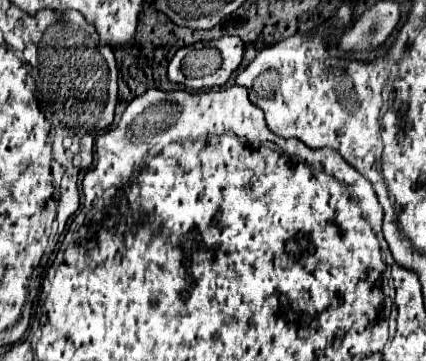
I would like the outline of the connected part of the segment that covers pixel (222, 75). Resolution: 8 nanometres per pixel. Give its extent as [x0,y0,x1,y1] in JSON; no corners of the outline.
[171,35,245,91]

